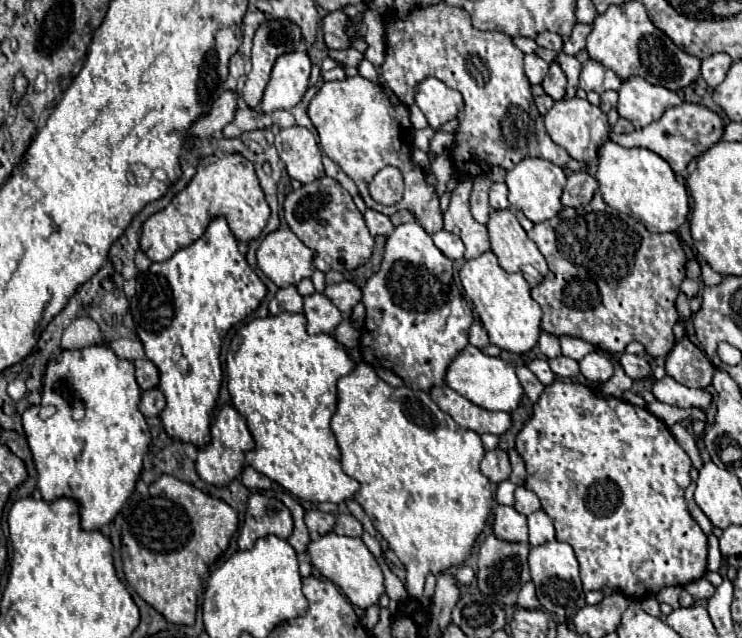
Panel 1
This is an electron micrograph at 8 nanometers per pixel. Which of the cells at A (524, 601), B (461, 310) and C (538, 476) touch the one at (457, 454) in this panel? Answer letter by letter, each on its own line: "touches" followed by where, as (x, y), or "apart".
A: apart
B: touches (416, 388)
C: apart

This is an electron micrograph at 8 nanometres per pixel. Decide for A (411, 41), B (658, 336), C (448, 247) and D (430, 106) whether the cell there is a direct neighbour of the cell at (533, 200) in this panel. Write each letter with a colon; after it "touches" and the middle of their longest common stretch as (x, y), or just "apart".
A: touches (540, 158)
B: touches (549, 218)
C: apart
D: apart

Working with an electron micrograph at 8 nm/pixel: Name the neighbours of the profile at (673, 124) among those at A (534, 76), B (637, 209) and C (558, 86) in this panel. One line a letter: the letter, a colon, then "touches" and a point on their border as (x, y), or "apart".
A: apart
B: touches (645, 148)
C: apart

